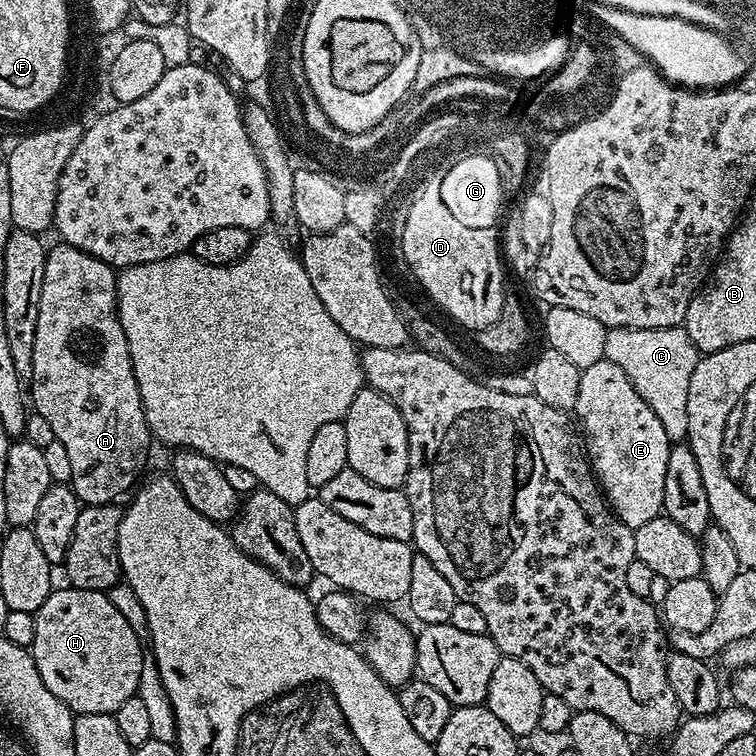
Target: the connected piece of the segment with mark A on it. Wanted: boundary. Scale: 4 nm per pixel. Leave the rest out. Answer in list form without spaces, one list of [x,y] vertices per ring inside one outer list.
[[[63,242],[57,243],[57,248],[47,249],[46,270],[42,278],[42,299],[38,301],[38,326],[34,329],[34,362],[31,374],[28,377],[30,402],[33,411],[41,414],[42,418],[53,427],[55,440],[66,447],[66,454],[70,461],[70,486],[75,490],[76,497],[83,505],[102,505],[113,503],[120,494],[124,493],[136,480],[145,462],[152,435],[146,422],[144,407],[141,402],[141,394],[138,390],[137,378],[132,365],[130,346],[126,342],[126,330],[122,328],[120,316],[116,312],[116,277],[117,269],[111,264],[102,262],[89,252],[75,248]]]

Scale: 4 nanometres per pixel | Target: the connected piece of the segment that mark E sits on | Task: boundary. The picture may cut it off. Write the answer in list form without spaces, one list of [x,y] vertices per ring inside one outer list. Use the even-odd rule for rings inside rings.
[[[603,359],[581,371],[574,416],[582,429],[582,440],[596,483],[616,517],[627,528],[635,530],[646,526],[650,518],[661,515],[666,458],[670,458],[672,444],[666,430],[662,430],[662,422],[658,422],[658,414],[654,414],[642,394],[634,390],[622,366],[614,366],[614,362]]]

